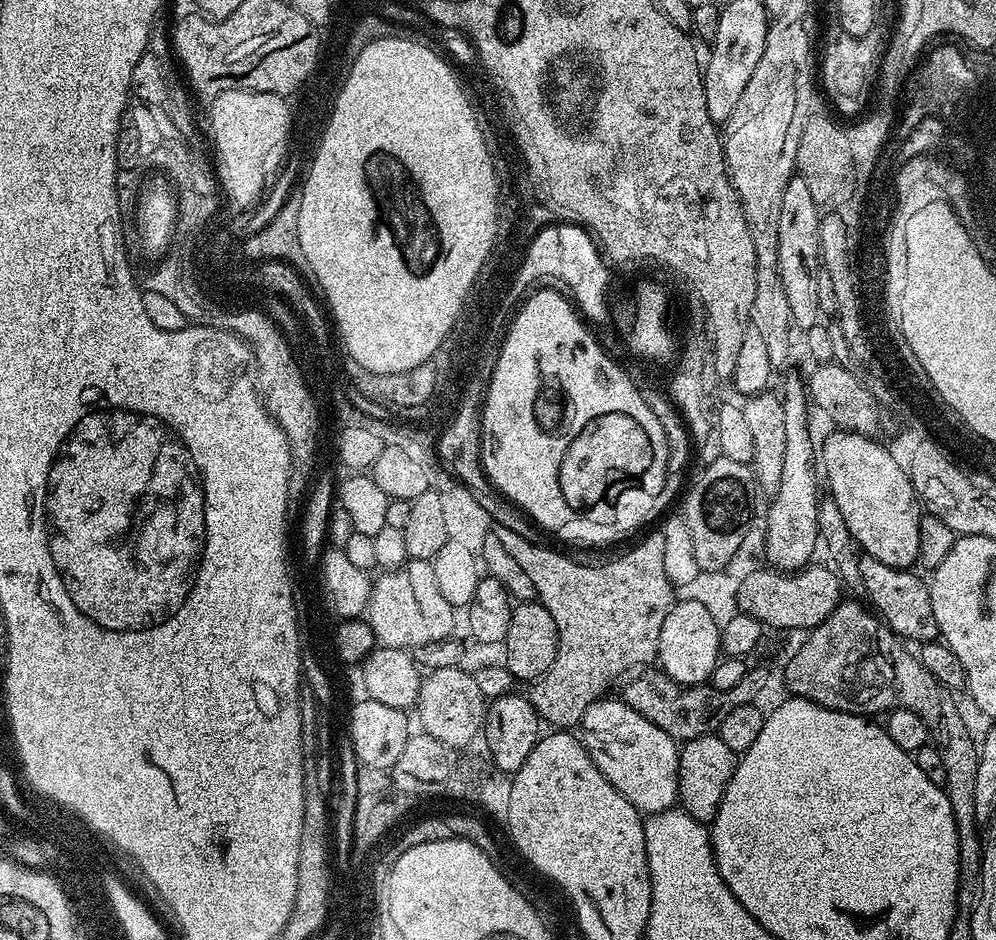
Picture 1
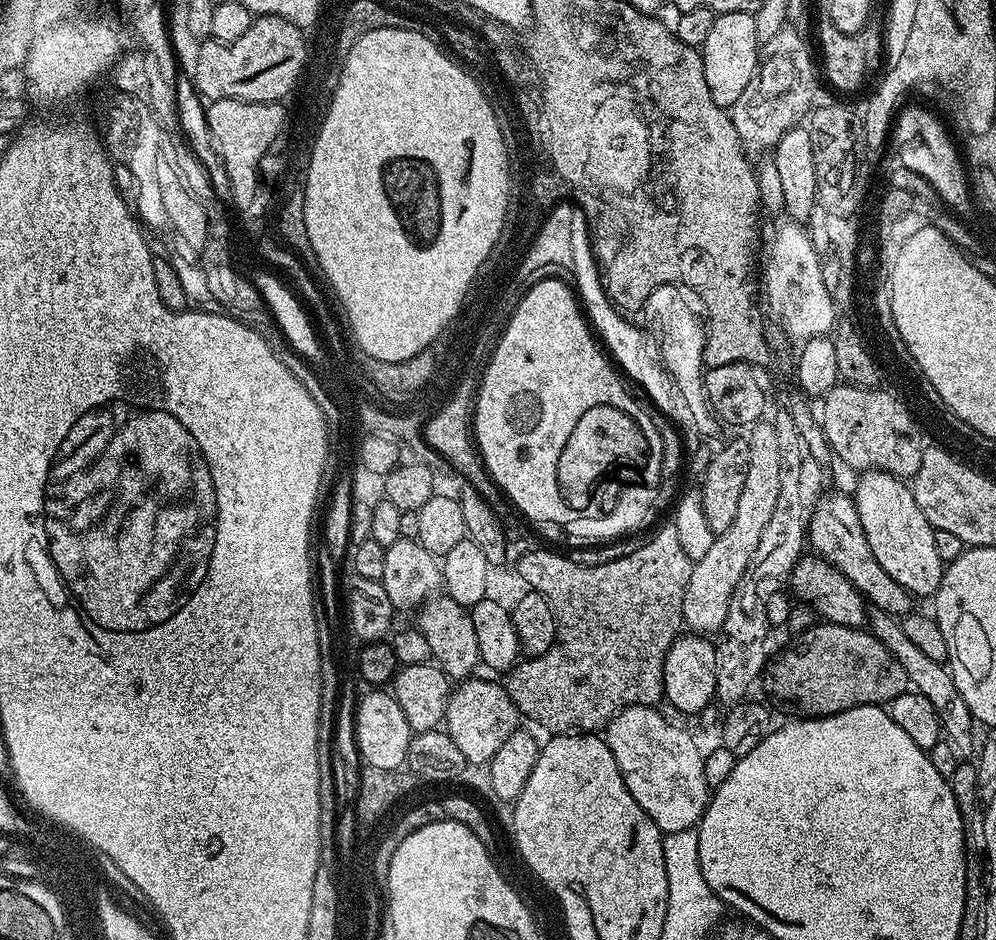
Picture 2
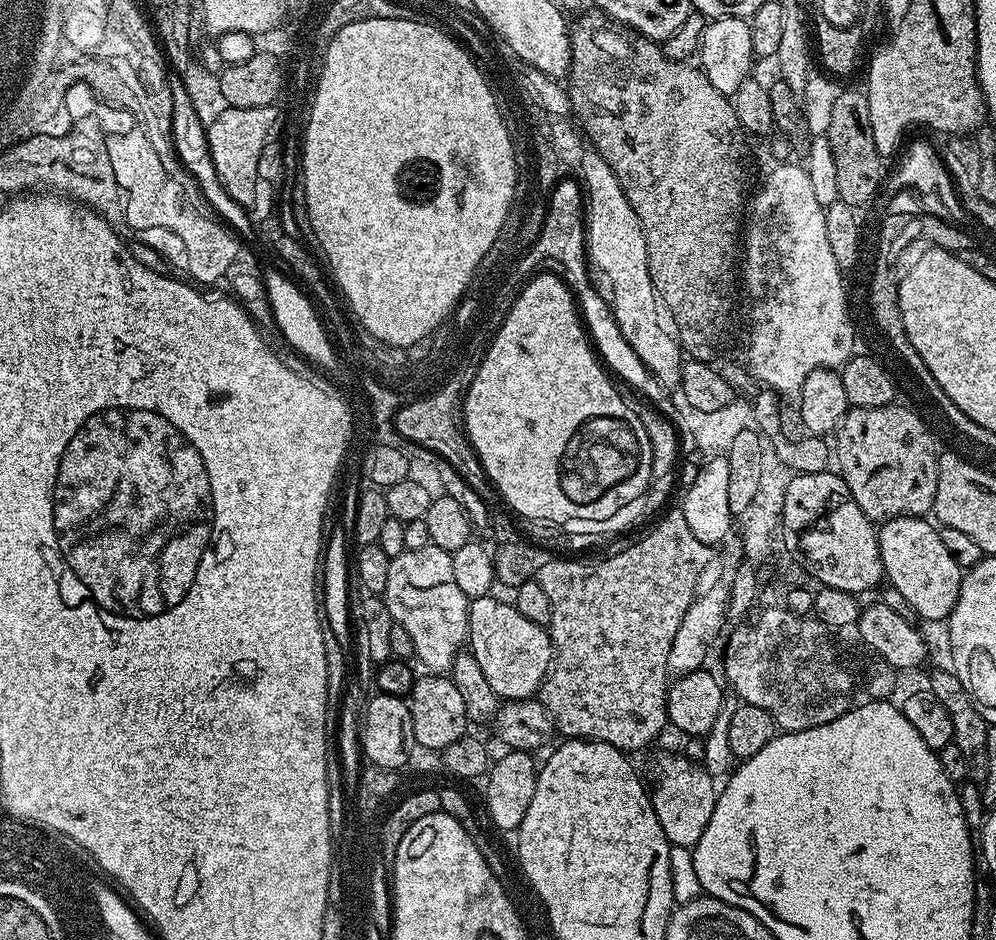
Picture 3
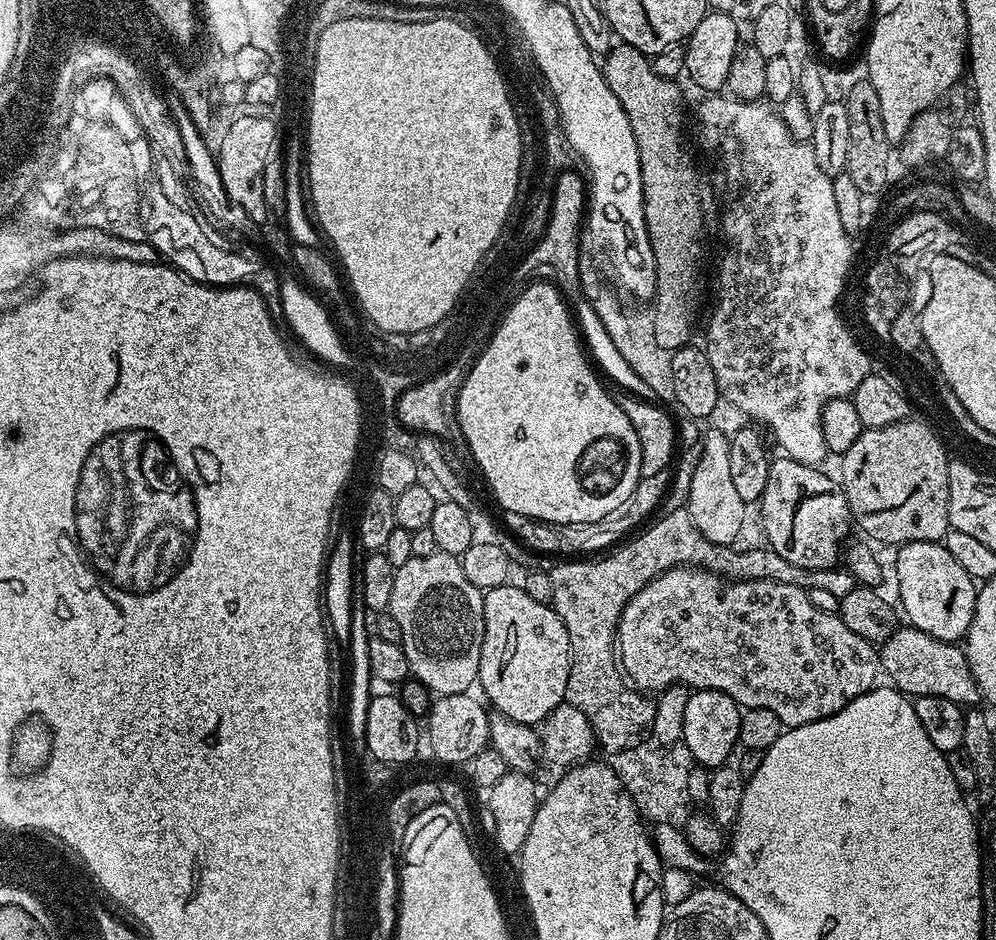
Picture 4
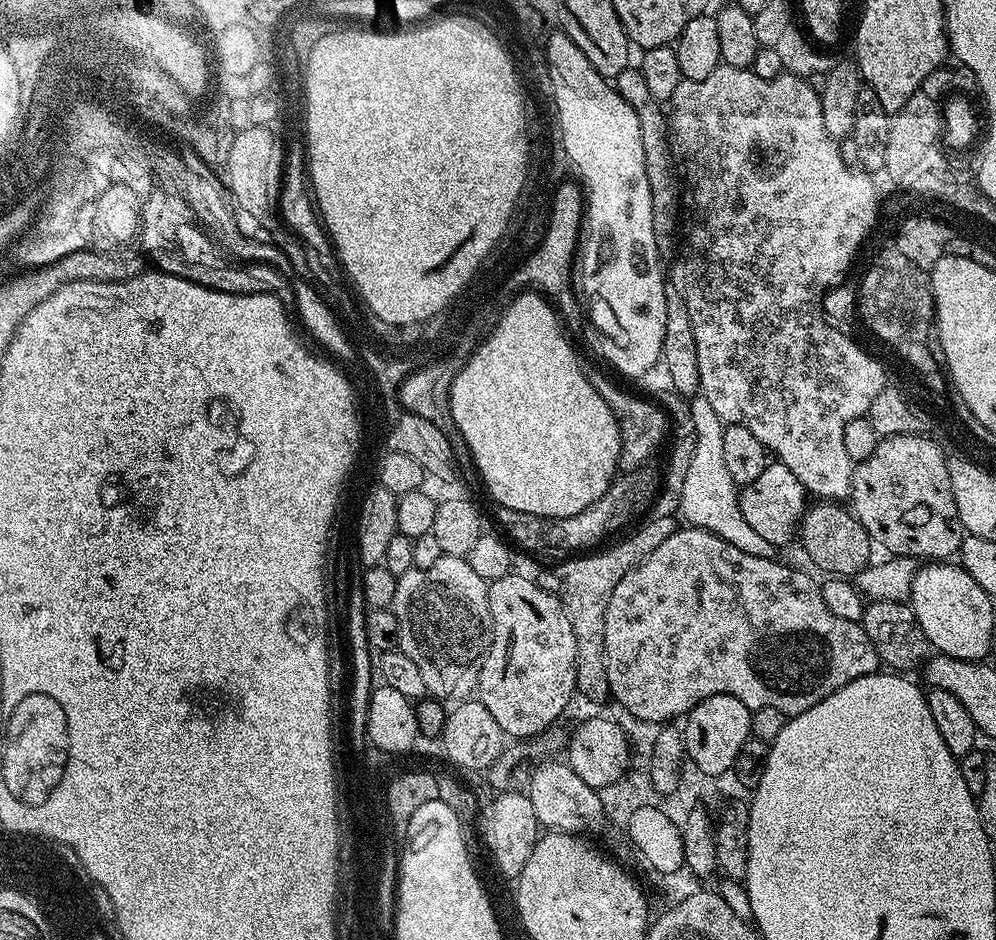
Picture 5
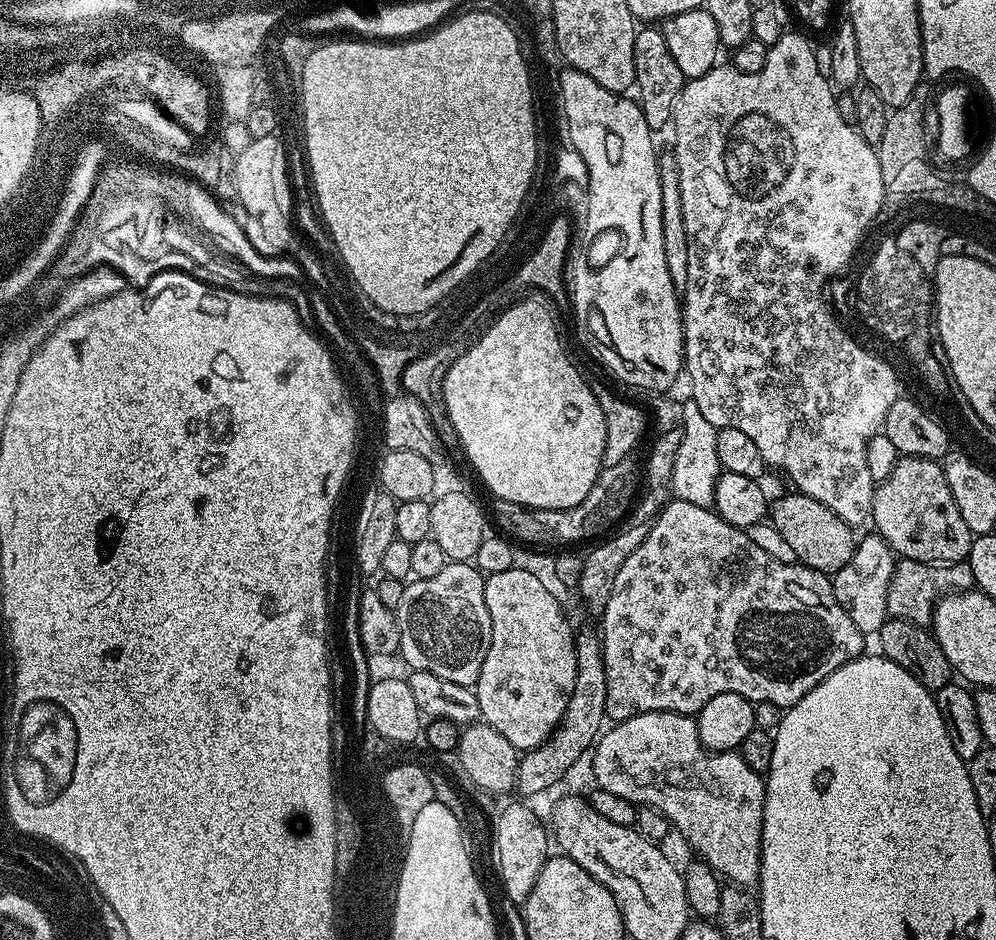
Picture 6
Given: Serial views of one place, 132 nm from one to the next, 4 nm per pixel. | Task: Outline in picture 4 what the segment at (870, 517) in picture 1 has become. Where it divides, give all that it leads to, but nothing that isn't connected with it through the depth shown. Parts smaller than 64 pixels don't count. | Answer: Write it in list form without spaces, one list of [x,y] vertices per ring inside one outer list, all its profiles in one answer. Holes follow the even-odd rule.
[[[931,540],[930,542],[910,542],[909,544],[902,544],[902,545],[899,545],[899,548],[898,548],[897,552],[900,552],[896,556],[896,584],[897,584],[898,587],[900,587],[900,604],[901,605],[899,604],[899,607],[902,609],[902,612],[903,612],[902,607],[904,607],[904,612],[905,612],[906,615],[908,615],[907,623],[909,625],[911,625],[911,627],[917,628],[918,630],[922,630],[926,634],[930,634],[931,636],[933,636],[934,638],[938,638],[939,640],[947,640],[949,642],[963,641],[965,639],[965,637],[967,637],[967,635],[968,635],[968,627],[970,626],[970,622],[974,618],[974,606],[976,605],[976,593],[978,591],[977,581],[972,580],[970,578],[970,574],[966,574],[966,570],[962,570],[962,566],[958,566],[958,562],[954,562],[954,557],[952,555],[950,555],[950,550],[946,550],[944,548],[943,543],[937,542],[935,540]]]

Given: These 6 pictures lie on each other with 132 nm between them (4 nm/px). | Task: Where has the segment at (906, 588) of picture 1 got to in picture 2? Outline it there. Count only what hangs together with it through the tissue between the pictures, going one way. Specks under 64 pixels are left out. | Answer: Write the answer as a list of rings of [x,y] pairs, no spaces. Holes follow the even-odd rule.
[[[824,494],[815,501],[807,523],[806,540],[815,555],[825,559],[837,568],[855,588],[864,596],[871,607],[889,612],[891,616],[903,618],[913,611],[914,597],[906,591],[874,558],[870,542],[866,542],[866,530],[862,530],[862,518],[858,518],[856,501],[851,495],[828,496]]]

